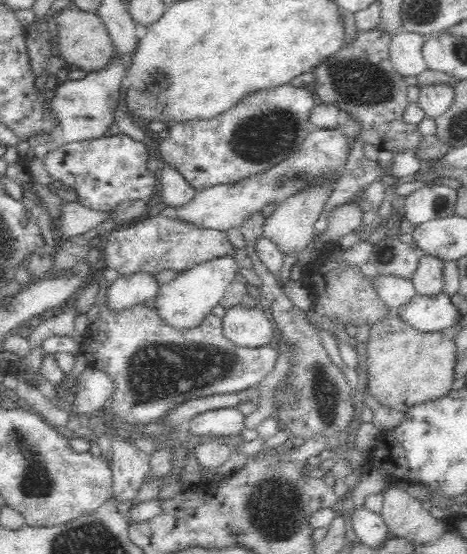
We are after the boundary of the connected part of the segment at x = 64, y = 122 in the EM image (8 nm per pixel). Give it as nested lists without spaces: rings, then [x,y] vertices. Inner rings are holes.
[[[116,53],[114,58],[109,61],[110,64],[104,70],[87,72],[88,74],[82,80],[69,79],[60,86],[57,85],[54,96],[49,101],[49,109],[51,114],[55,116],[57,125],[51,131],[48,131],[48,134],[40,134],[40,136],[30,138],[28,140],[30,149],[21,160],[31,178],[36,182],[48,186],[54,181],[44,166],[44,159],[46,159],[48,153],[67,143],[102,138],[104,132],[115,123],[113,122],[114,110],[123,107],[125,65],[120,61]]]

